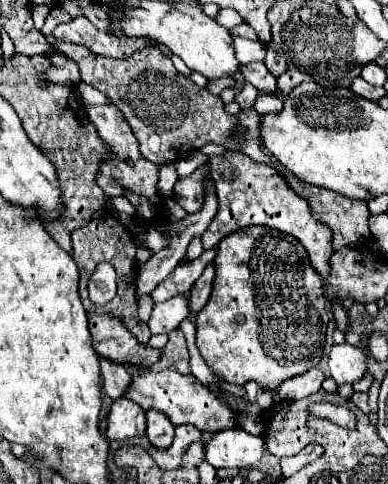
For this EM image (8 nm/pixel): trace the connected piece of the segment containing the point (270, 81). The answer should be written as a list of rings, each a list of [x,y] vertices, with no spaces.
[[[250,63],[246,67],[242,67],[242,75],[248,83],[252,83],[258,91],[266,91],[266,93],[280,93],[278,85],[276,85],[276,77],[266,69],[264,63]]]

